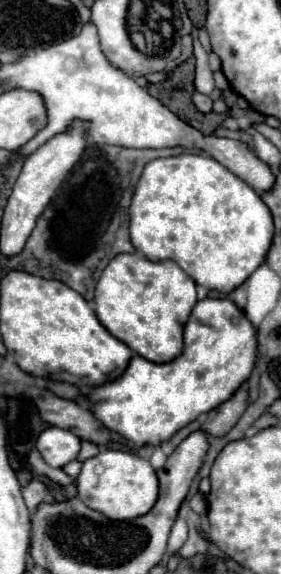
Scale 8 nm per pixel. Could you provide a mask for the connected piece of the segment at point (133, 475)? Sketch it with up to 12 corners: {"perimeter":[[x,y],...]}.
{"perimeter":[[102,450],[82,464],[78,498],[112,520],[158,498],[150,462]]}

